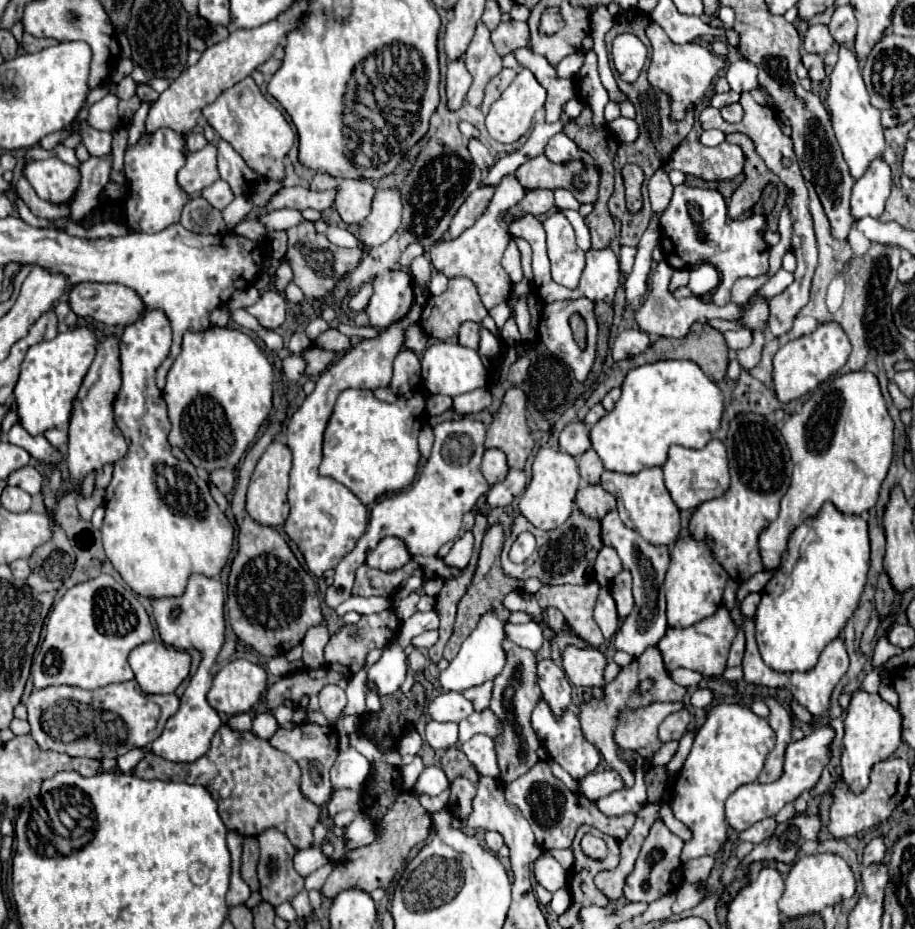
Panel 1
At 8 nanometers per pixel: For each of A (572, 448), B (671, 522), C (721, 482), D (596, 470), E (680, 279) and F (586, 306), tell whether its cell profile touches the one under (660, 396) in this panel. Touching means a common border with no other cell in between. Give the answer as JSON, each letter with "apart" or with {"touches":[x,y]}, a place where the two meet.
{"A":{"touches":[589,437]},"B":{"touches":[633,472]},"C":{"touches":[683,446]},"D":{"touches":[598,457]},"E":"apart","F":"apart"}

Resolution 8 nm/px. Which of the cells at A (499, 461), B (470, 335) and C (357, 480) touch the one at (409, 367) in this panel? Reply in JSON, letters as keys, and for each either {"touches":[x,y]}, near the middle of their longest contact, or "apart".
{"A":"apart","B":"apart","C":{"touches":[406,392]}}

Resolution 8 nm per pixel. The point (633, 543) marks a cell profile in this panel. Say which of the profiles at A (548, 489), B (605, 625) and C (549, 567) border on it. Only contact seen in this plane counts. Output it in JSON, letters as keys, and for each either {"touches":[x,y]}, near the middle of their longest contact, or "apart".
{"A":"apart","B":{"touches":[617,630]},"C":{"touches":[600,533]}}

